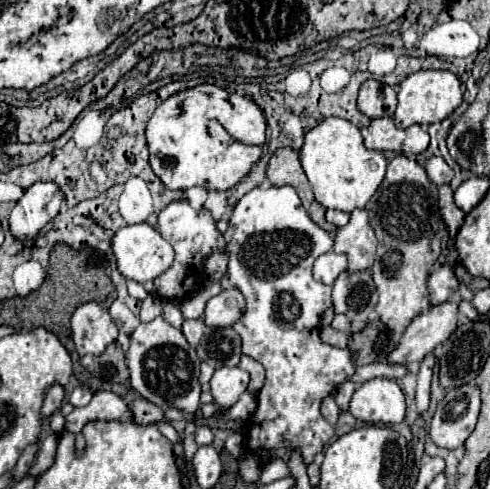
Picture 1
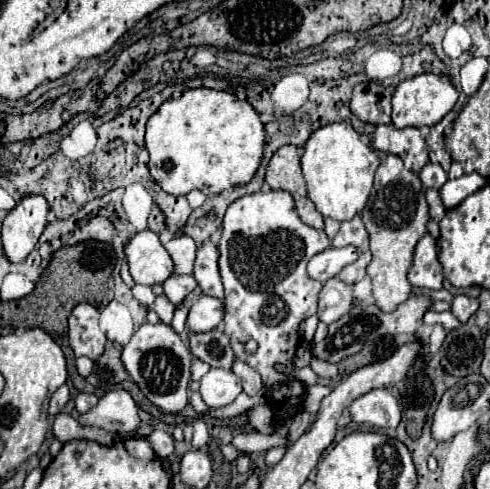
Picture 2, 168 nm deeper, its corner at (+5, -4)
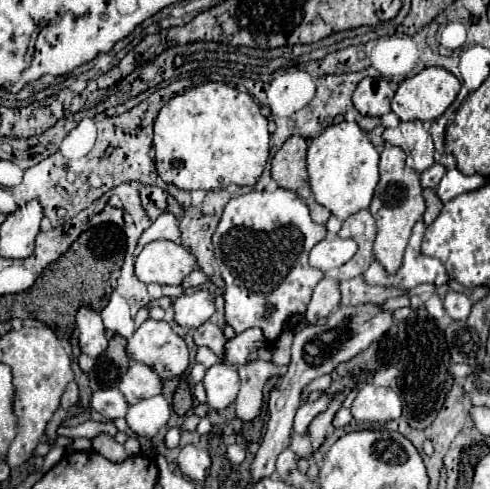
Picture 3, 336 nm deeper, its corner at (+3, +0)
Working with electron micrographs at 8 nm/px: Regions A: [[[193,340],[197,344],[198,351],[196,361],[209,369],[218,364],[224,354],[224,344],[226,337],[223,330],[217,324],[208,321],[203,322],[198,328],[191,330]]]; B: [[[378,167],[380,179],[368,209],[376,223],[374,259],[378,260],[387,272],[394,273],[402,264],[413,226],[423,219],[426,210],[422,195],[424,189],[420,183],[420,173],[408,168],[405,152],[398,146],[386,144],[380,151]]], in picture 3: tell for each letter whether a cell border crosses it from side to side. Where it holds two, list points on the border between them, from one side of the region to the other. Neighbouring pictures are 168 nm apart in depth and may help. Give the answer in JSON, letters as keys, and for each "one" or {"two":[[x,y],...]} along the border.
{"A":{"two":[[199,347],[206,345],[220,359]]},"B":"one"}

